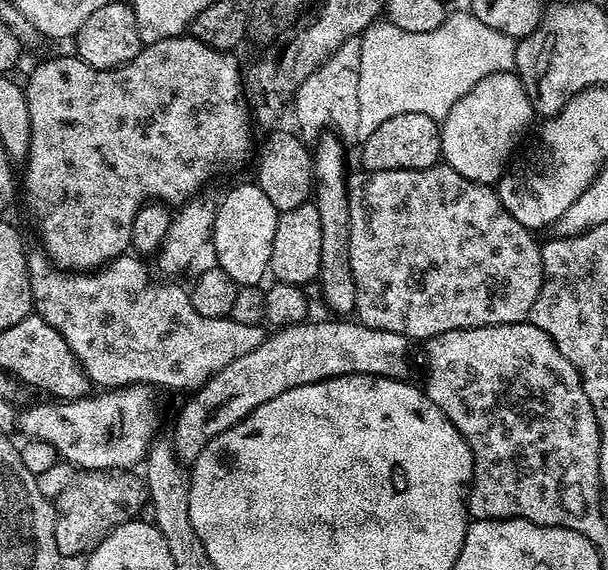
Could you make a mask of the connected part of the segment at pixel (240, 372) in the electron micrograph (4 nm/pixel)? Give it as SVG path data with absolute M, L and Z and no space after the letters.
M308 320L303 322L300 326L285 326L274 331L272 338L267 338L263 343L252 345L247 353L242 354L237 360L233 360L225 368L221 368L213 377L207 382L203 383L198 390L190 395L191 398L179 410L179 415L175 418L175 438L173 437L173 449L175 457L183 464L193 464L197 460L197 456L201 452L201 448L205 448L205 444L209 444L209 440L213 440L217 436L221 436L221 432L225 432L229 428L233 428L233 424L237 424L241 420L245 420L245 416L249 416L249 412L253 412L261 404L265 404L269 400L273 400L273 396L281 396L281 392L289 392L289 388L301 388L305 384L313 384L314 382L324 382L330 378L337 376L345 376L346 374L368 374L373 376L376 380L407 380L412 376L411 374L411 346L412 343L405 336L401 336L397 332L385 332L377 328L369 328L364 326L358 320L331 320L335 322L314 322Z

